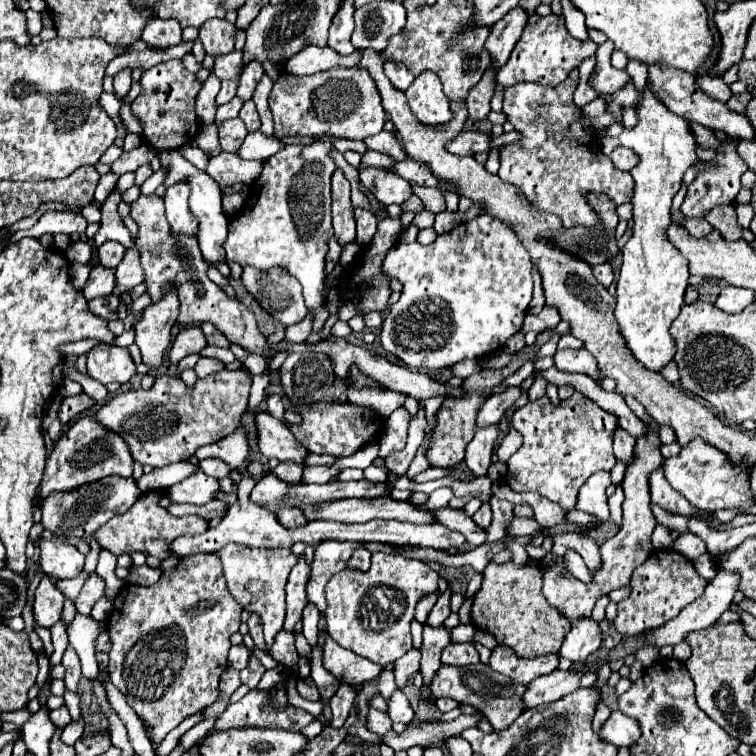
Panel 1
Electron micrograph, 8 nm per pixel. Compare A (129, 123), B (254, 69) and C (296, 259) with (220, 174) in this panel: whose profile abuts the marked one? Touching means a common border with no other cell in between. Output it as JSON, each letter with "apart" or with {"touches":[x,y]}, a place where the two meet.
{"A":"apart","B":"apart","C":{"touches":[258,175]}}

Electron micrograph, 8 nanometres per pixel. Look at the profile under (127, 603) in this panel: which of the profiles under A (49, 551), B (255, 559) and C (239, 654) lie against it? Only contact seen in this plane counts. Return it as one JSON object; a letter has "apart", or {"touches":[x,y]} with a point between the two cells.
{"A":"apart","B":{"touches":[226,582]},"C":{"touches":[227,656]}}

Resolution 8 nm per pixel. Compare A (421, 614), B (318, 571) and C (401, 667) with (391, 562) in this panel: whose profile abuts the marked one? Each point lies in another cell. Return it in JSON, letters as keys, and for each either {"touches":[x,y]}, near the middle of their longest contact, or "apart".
{"A":{"touches":[420,601]},"B":{"touches":[325,586]},"C":{"touches":[402,655]}}

